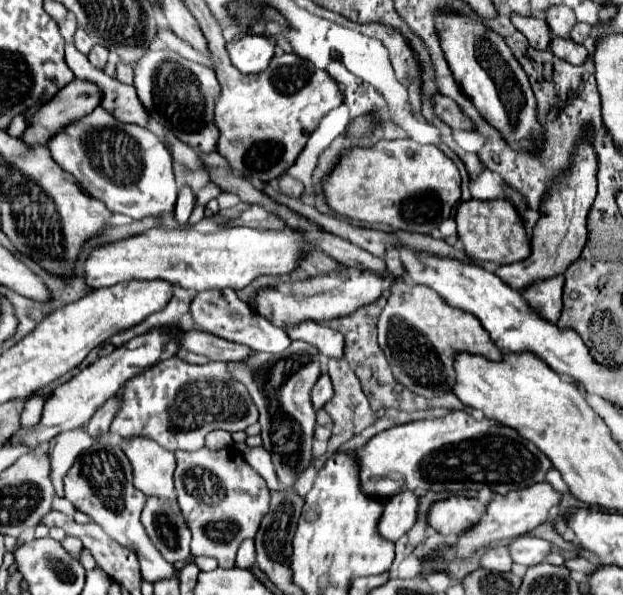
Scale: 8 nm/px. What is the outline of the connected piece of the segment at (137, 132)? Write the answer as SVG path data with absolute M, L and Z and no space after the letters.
M97 107L87 117L59 129L53 137L49 137L45 147L51 151L51 157L77 179L79 187L87 195L103 201L111 213L123 213L133 219L143 219L161 217L163 213L171 213L175 209L177 183L173 175L171 153L147 127L121 123L115 117L111 117L103 107Z

